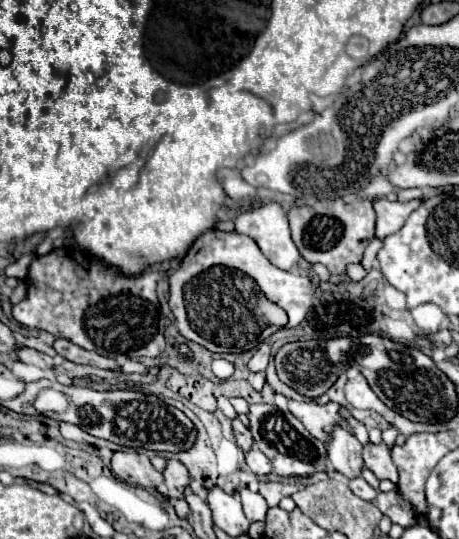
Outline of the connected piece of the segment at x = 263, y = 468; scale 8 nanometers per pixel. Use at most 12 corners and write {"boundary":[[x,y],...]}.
{"boundary":[[257,448],[245,454],[253,474],[273,472],[271,460]]}

